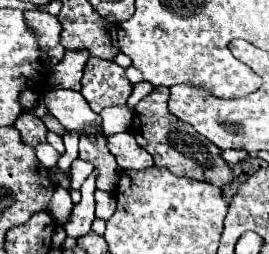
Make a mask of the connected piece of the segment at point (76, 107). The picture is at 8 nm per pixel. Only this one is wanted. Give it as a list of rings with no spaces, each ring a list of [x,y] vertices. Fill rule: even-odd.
[[[53,88],[45,96],[45,104],[49,112],[67,128],[67,130],[81,130],[89,124],[99,124],[99,114],[95,114],[81,92]]]

